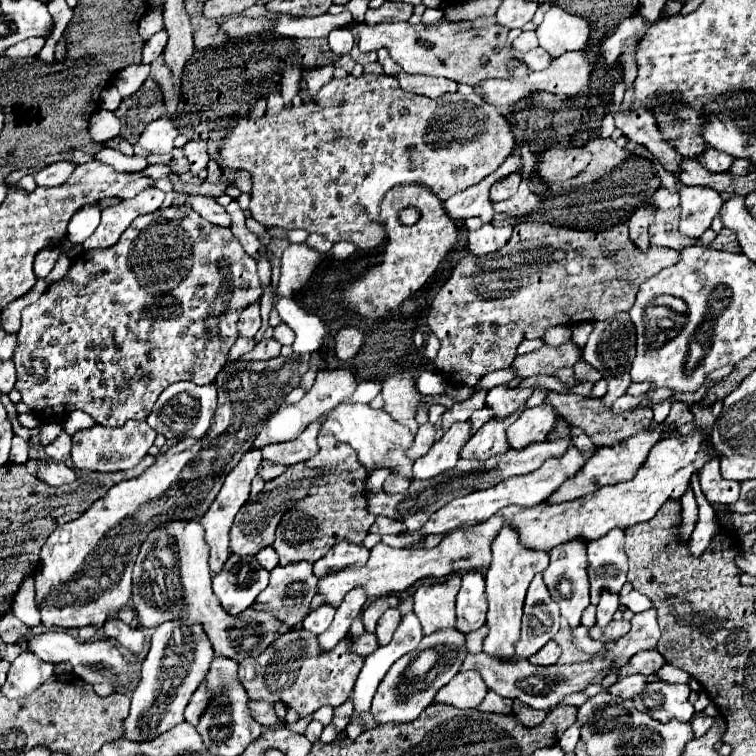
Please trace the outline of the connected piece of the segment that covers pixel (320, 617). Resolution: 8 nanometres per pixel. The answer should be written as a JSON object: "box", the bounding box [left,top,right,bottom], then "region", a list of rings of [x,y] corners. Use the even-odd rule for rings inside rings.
{"box":[302,603,334,635],"region":[[[324,603],[318,609],[308,613],[308,617],[302,621],[302,627],[308,629],[308,631],[314,631],[316,635],[320,635],[320,633],[324,633],[330,627],[332,619],[334,619],[334,607]]]}

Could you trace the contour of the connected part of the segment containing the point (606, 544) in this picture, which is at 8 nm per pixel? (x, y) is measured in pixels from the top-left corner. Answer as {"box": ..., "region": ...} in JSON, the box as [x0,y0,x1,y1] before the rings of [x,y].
{"box":[588,531,628,605],"region":[[[608,531],[608,535],[588,543],[588,579],[590,603],[596,605],[604,591],[618,593],[626,583],[628,559],[624,553],[624,531]]]}

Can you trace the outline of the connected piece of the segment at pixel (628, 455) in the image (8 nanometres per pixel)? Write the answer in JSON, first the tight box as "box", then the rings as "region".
{"box":[546,425,672,503],"region":[[[660,425],[660,427],[652,427],[652,429],[646,429],[646,431],[640,431],[636,435],[632,435],[630,439],[624,439],[620,441],[618,445],[614,447],[600,447],[596,451],[596,455],[592,455],[586,465],[572,477],[568,477],[548,499],[546,503],[564,503],[564,501],[572,501],[572,499],[578,499],[578,497],[584,497],[604,485],[612,485],[612,483],[620,483],[624,479],[632,479],[634,471],[644,463],[648,451],[654,447],[654,443],[660,439],[660,433],[662,431],[672,431],[670,427],[666,425]]]}

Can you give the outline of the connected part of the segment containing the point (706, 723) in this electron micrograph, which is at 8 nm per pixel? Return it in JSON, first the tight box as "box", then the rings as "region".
{"box":[692,713,714,739],"region":[[[696,713],[696,715],[694,715],[694,719],[692,719],[694,737],[696,737],[696,739],[704,737],[704,735],[710,731],[712,723],[714,723],[714,717],[706,717],[706,715],[702,715],[702,713]]]}

